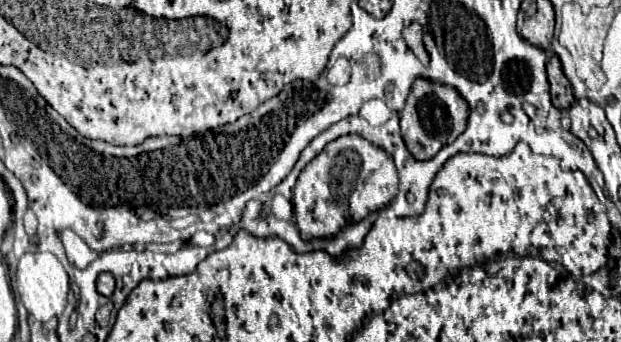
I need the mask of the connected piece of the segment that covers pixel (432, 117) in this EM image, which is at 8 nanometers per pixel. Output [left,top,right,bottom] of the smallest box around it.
[400,77,468,159]

